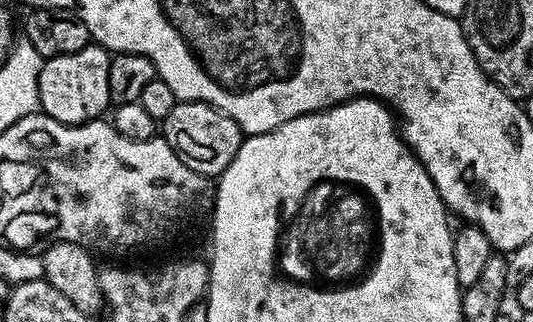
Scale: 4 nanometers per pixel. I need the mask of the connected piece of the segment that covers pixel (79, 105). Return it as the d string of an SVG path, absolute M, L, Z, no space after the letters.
M88 44L81 52L44 61L39 77L39 105L42 113L66 126L81 126L102 119L112 105L109 96L109 64L112 55L98 44Z

